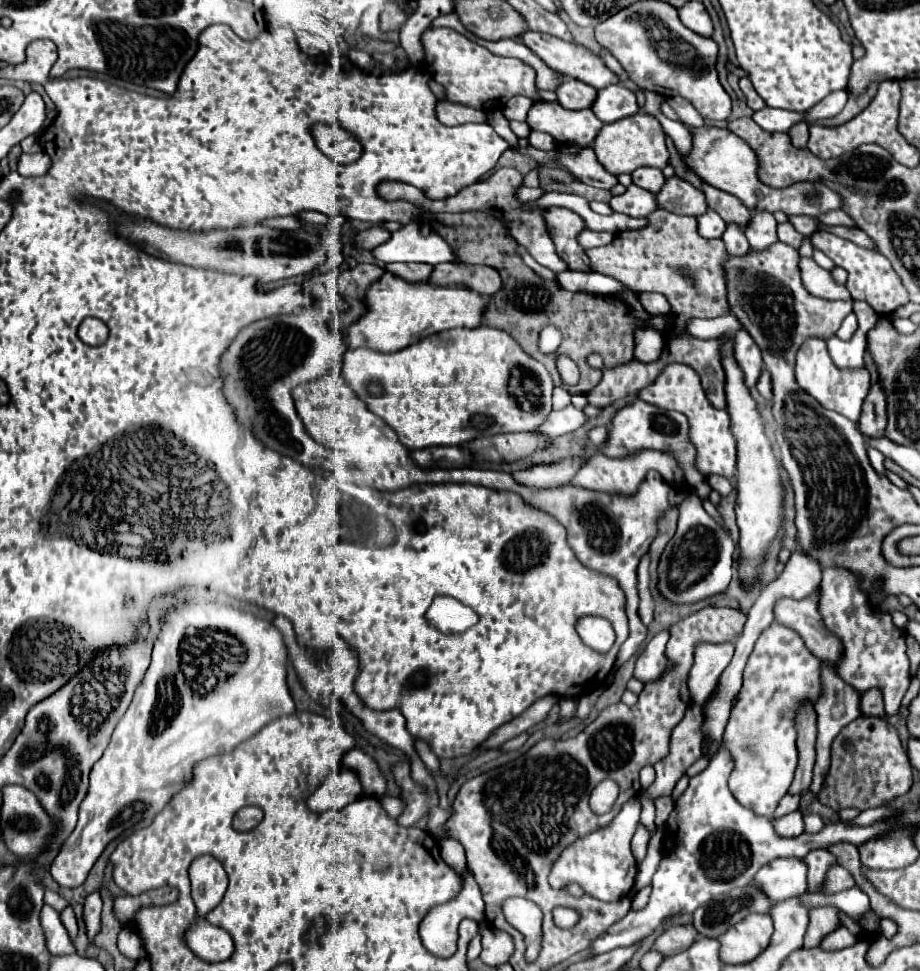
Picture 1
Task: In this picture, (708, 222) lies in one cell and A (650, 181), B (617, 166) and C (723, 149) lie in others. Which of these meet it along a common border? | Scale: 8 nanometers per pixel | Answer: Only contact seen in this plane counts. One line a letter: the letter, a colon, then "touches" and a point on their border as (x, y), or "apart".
A: apart
B: apart
C: apart

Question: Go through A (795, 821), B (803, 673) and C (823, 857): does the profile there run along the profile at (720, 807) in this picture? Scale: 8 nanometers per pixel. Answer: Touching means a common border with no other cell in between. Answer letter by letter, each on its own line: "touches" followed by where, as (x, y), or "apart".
A: touches (781, 834)
B: touches (731, 791)
C: touches (816, 849)

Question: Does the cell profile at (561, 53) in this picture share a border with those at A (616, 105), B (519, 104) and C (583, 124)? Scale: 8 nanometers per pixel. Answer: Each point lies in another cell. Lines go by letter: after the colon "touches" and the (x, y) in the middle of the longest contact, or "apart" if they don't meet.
A: touches (607, 85)
B: apart
C: apart

